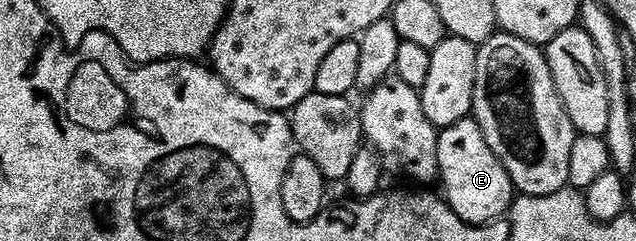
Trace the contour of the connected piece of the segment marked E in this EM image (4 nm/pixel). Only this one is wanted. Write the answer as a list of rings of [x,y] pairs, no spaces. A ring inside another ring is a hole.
[[[473,116],[460,119],[447,129],[438,129],[436,159],[444,200],[467,225],[486,225],[499,220],[509,210],[516,196],[514,184],[508,171],[504,171],[504,163],[500,163],[492,147],[488,147]]]

